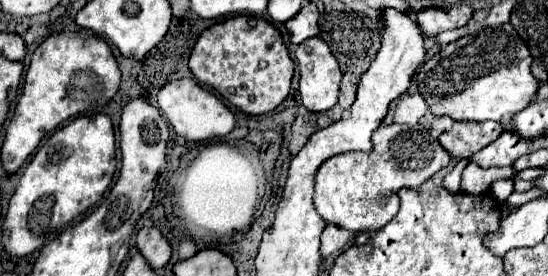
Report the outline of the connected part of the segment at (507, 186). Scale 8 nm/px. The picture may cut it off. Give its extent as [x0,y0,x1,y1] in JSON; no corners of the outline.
[490,179,514,203]

